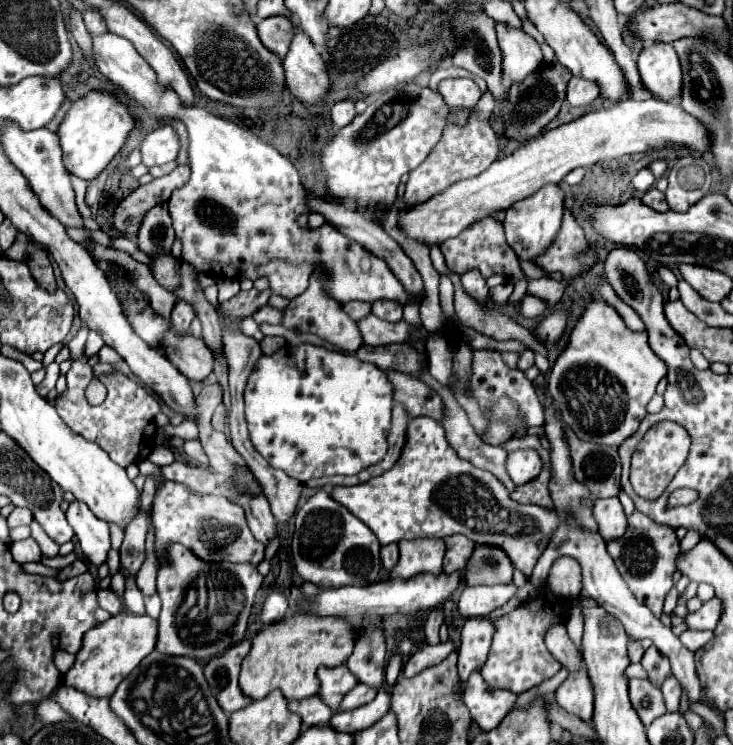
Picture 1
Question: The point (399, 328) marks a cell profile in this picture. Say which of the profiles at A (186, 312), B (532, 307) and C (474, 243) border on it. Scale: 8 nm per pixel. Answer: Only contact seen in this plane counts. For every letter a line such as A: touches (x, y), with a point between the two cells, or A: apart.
A: apart
B: apart
C: apart

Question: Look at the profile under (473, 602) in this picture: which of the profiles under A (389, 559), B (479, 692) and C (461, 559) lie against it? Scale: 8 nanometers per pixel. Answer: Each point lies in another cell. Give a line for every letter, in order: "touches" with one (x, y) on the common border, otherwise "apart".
A: apart
B: apart
C: apart

